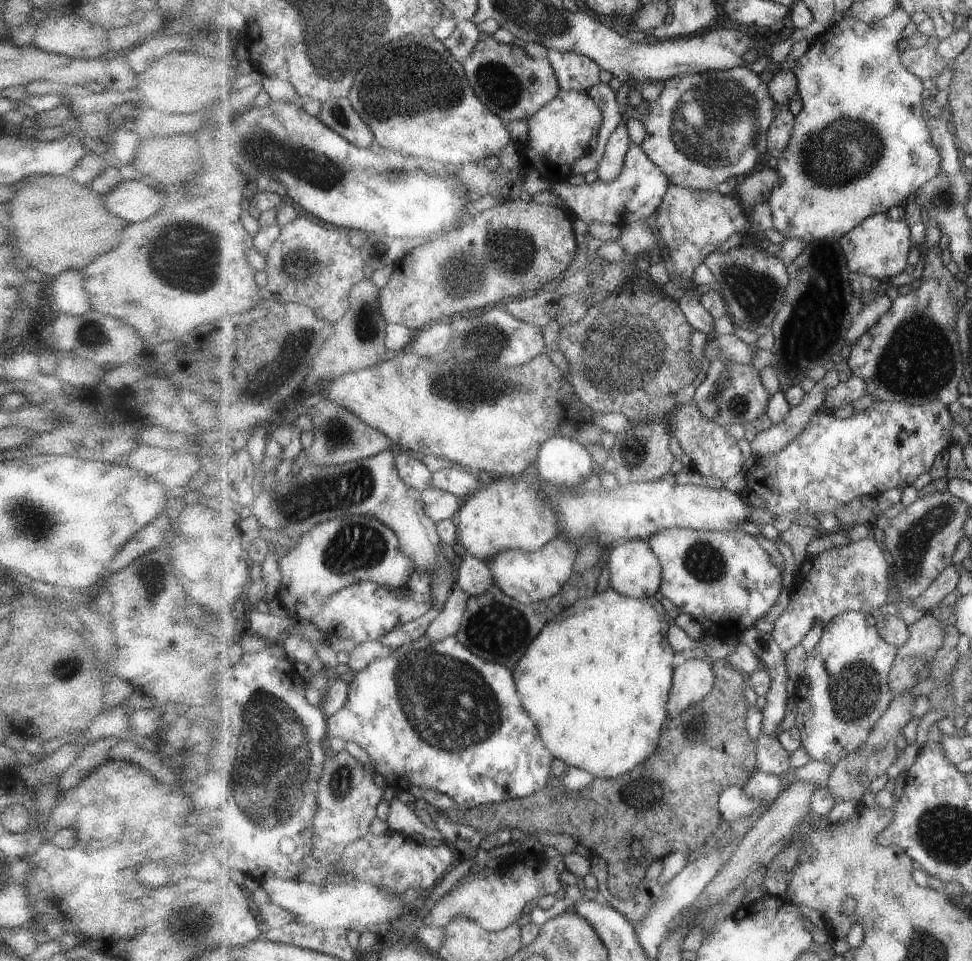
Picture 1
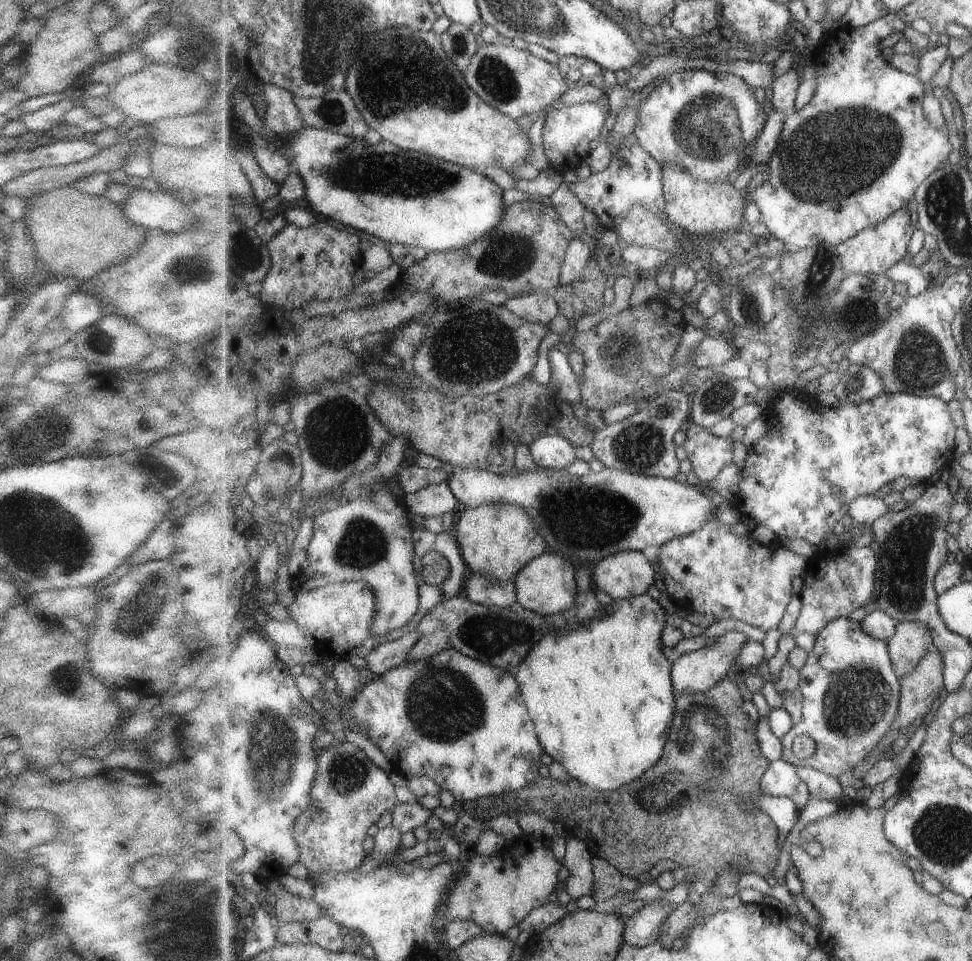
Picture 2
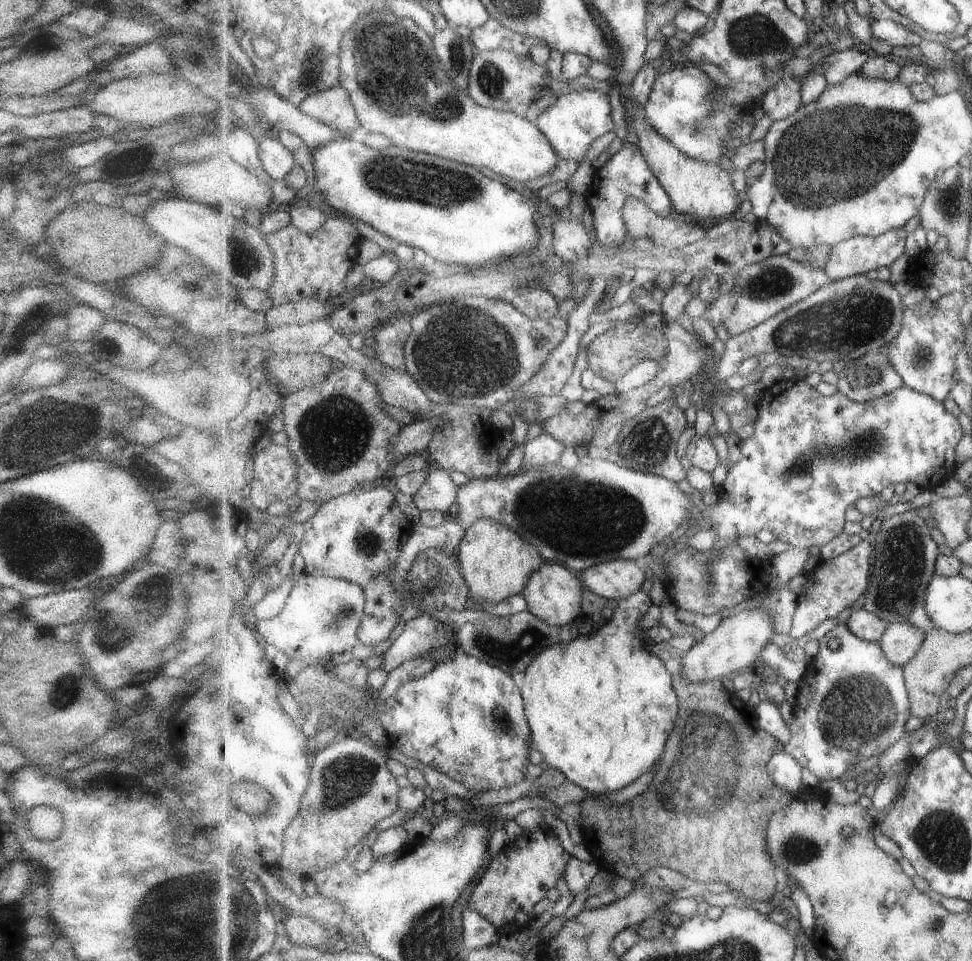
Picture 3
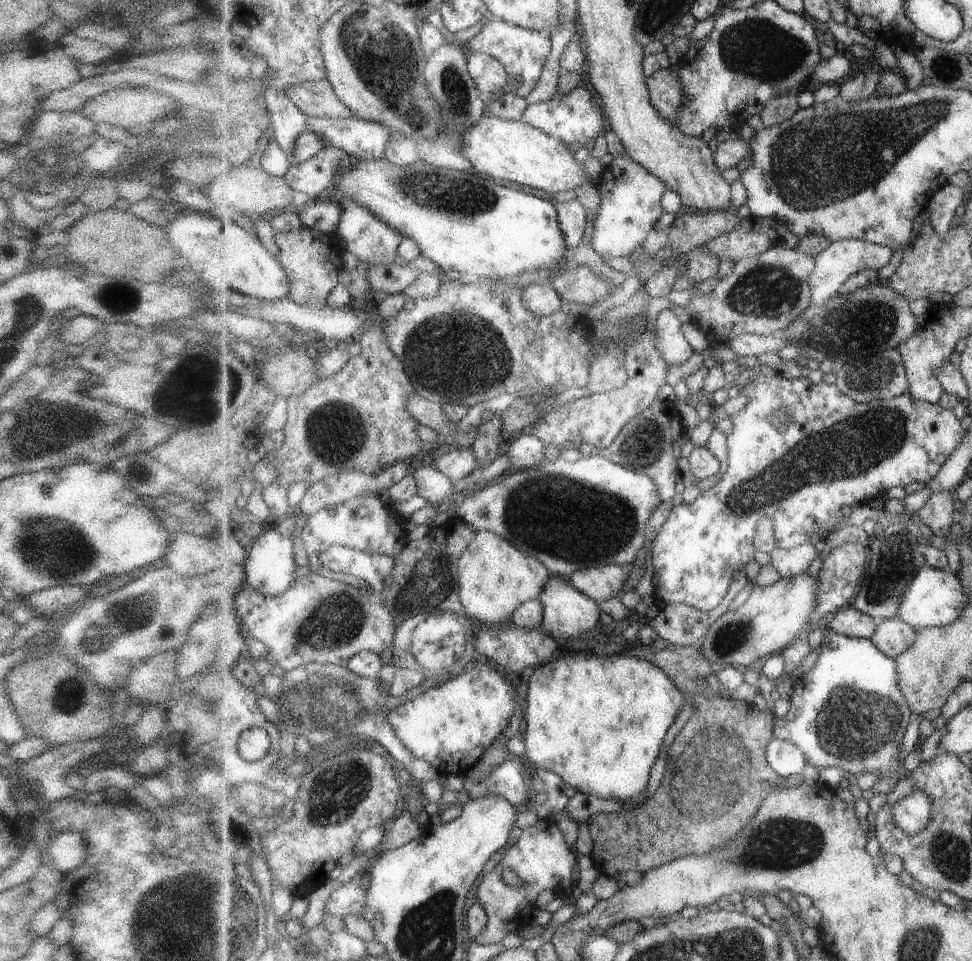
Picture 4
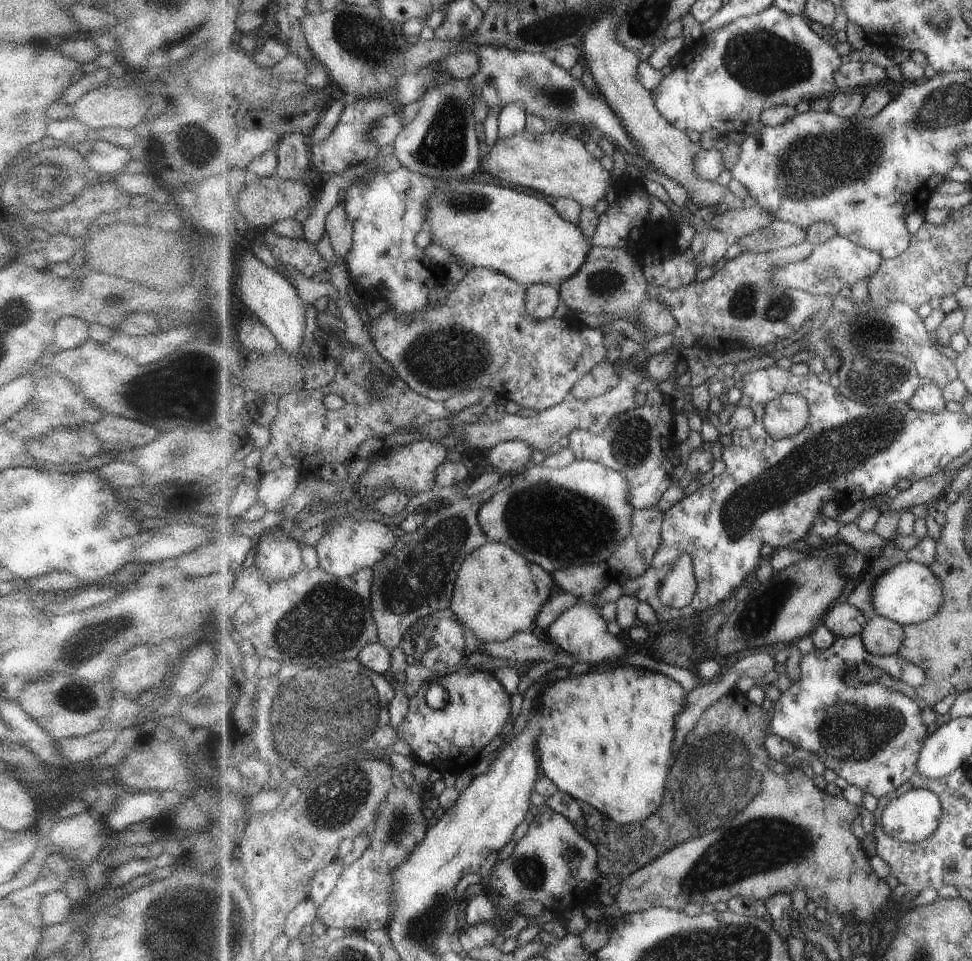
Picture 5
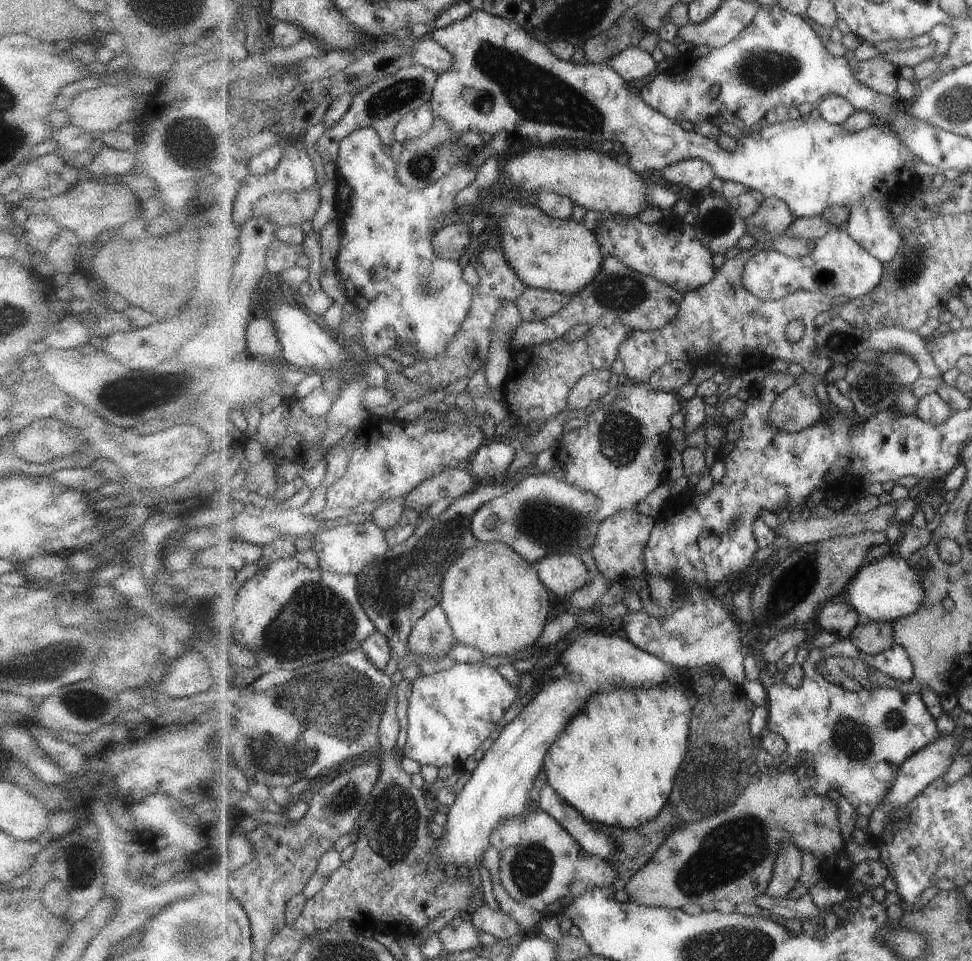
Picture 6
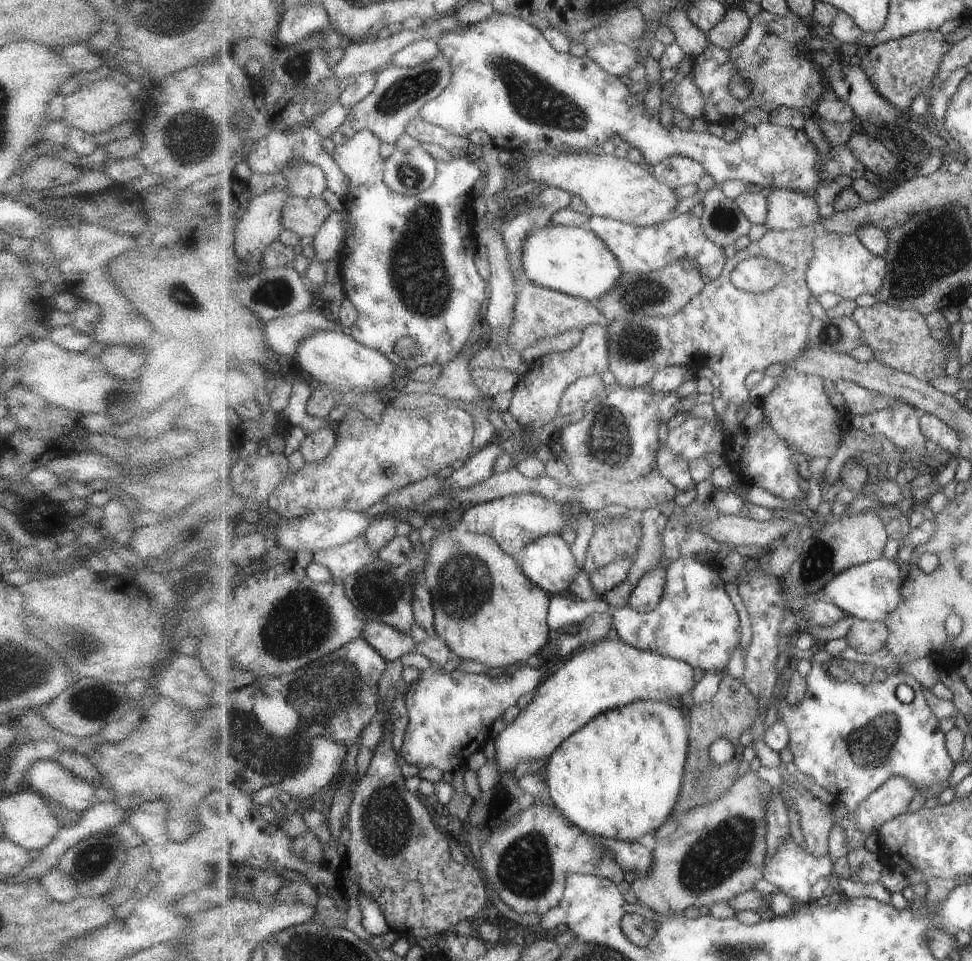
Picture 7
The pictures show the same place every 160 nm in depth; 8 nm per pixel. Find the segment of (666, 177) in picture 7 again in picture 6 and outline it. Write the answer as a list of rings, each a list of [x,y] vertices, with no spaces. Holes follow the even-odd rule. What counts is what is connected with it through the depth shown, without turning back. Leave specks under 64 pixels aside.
[[[687,159],[664,168],[662,176],[671,184],[687,186],[696,193],[706,193],[715,180],[714,168],[703,159]]]

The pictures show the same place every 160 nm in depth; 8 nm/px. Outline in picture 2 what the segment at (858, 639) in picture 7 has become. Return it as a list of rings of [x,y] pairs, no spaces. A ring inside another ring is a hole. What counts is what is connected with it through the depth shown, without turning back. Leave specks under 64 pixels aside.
[[[901,621],[888,645],[896,673],[903,678],[911,674],[932,650],[934,636],[927,625],[917,621]]]

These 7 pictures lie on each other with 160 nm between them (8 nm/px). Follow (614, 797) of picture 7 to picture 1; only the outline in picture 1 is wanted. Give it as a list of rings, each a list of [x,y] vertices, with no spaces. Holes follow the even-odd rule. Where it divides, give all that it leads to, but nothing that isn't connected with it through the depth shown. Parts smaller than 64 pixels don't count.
[[[611,588],[577,600],[561,616],[557,616],[557,620],[551,620],[549,626],[541,632],[541,636],[537,635],[537,640],[529,646],[529,650],[521,657],[517,666],[513,668],[513,680],[515,680],[515,689],[518,693],[521,692],[520,699],[525,710],[536,722],[542,738],[545,736],[543,740],[550,748],[553,756],[562,760],[567,766],[586,770],[595,778],[608,779],[617,778],[626,772],[632,771],[637,765],[641,766],[642,762],[657,750],[660,734],[669,719],[668,700],[672,691],[672,680],[676,672],[676,667],[673,666],[676,651],[673,650],[672,644],[668,641],[668,630],[672,626],[669,623],[667,610],[663,608],[659,596],[635,598],[621,594]]]

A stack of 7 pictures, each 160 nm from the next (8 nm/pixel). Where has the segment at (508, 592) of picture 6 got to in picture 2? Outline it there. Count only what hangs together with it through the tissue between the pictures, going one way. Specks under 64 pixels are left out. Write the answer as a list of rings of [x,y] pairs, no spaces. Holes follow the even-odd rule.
[[[485,503],[462,509],[458,514],[455,535],[469,571],[483,573],[502,583],[514,582],[525,565],[549,550],[548,540],[538,531],[528,510],[509,503]]]

